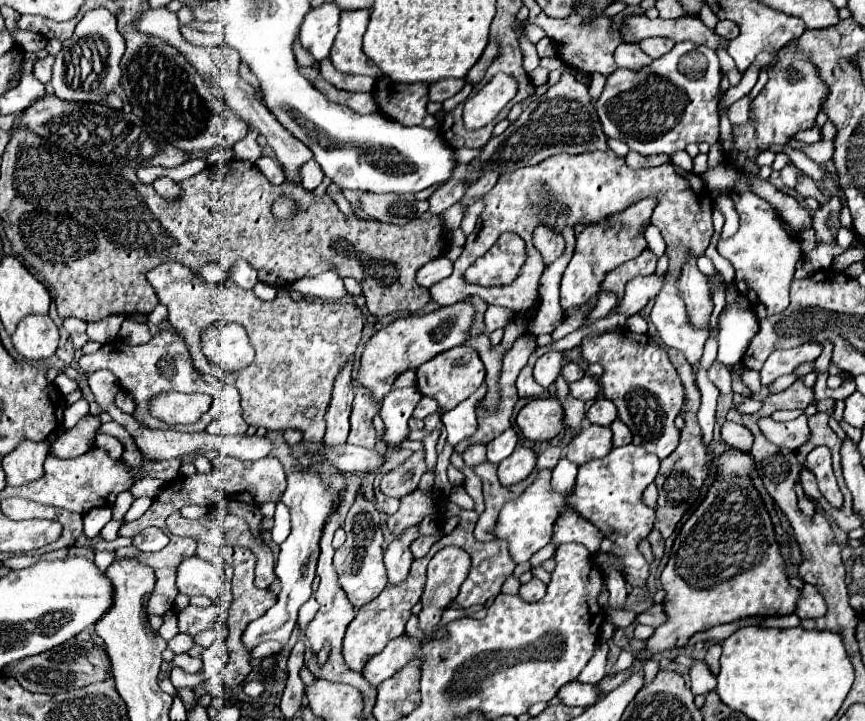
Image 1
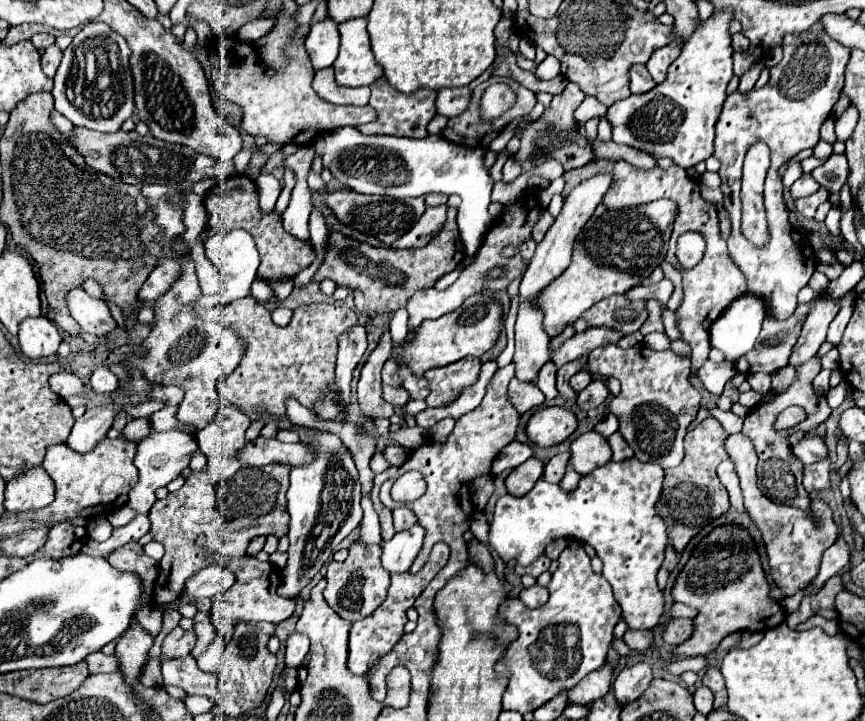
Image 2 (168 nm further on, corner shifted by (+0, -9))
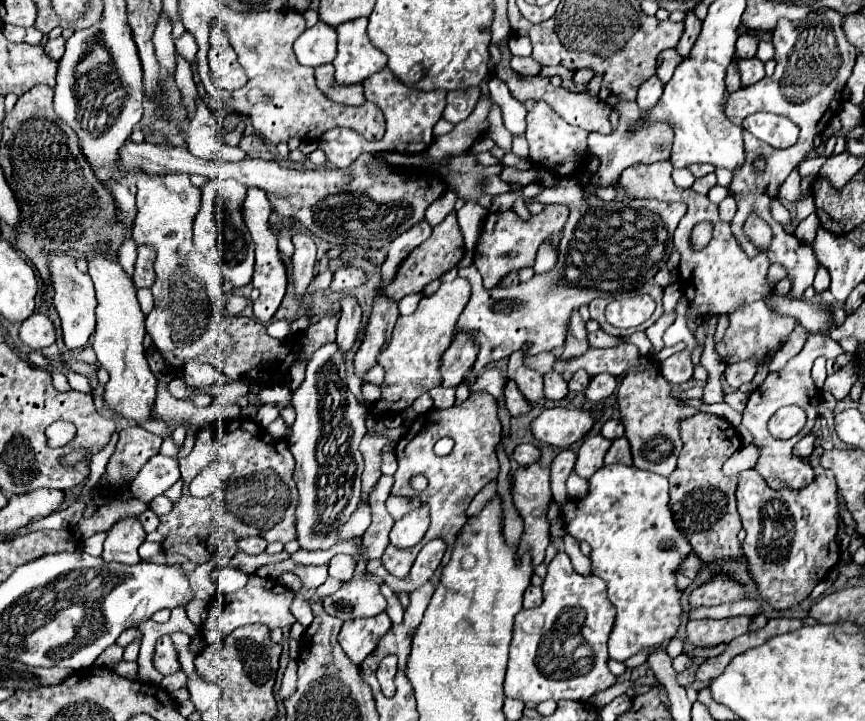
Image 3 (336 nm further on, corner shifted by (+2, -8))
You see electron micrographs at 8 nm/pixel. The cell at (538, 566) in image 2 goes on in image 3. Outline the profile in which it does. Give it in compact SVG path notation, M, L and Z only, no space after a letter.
M539 464L533 466L521 466L515 474L513 474L513 502L517 512L521 514L523 522L525 522L525 530L521 536L521 544L519 544L519 552L531 552L533 558L533 566L541 564L545 558L545 548L551 542L549 536L549 520L547 520L547 512L549 512L549 504L553 502L551 496L551 488L549 488L549 468L543 468Z

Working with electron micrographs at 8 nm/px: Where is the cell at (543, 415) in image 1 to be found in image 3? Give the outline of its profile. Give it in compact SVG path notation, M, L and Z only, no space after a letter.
M547 408L533 422L533 436L545 444L557 448L569 448L577 440L581 440L591 428L595 420L589 410L579 408Z

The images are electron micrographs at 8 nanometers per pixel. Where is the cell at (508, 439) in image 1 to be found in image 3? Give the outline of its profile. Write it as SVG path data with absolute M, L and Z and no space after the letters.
M519 444L513 452L513 458L521 464L521 466L529 466L533 462L539 462L541 458L541 450L533 444Z

